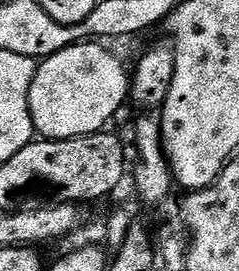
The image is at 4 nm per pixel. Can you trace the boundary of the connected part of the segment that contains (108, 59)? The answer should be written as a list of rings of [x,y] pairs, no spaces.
[[[80,41],[39,63],[29,89],[36,132],[44,139],[76,139],[104,130],[129,99],[129,71],[99,41]]]

